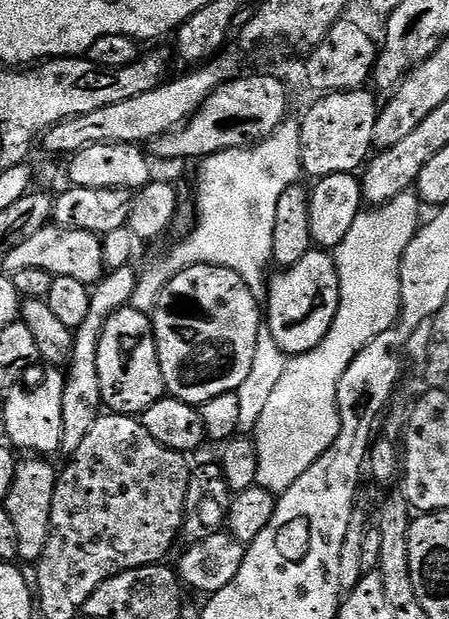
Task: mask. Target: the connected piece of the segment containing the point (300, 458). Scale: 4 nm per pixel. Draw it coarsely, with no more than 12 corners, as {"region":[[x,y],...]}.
{"region":[[417,191],[363,210],[332,252],[340,302],[288,359],[269,330],[237,391],[275,494],[336,442],[336,386],[398,323]]}

